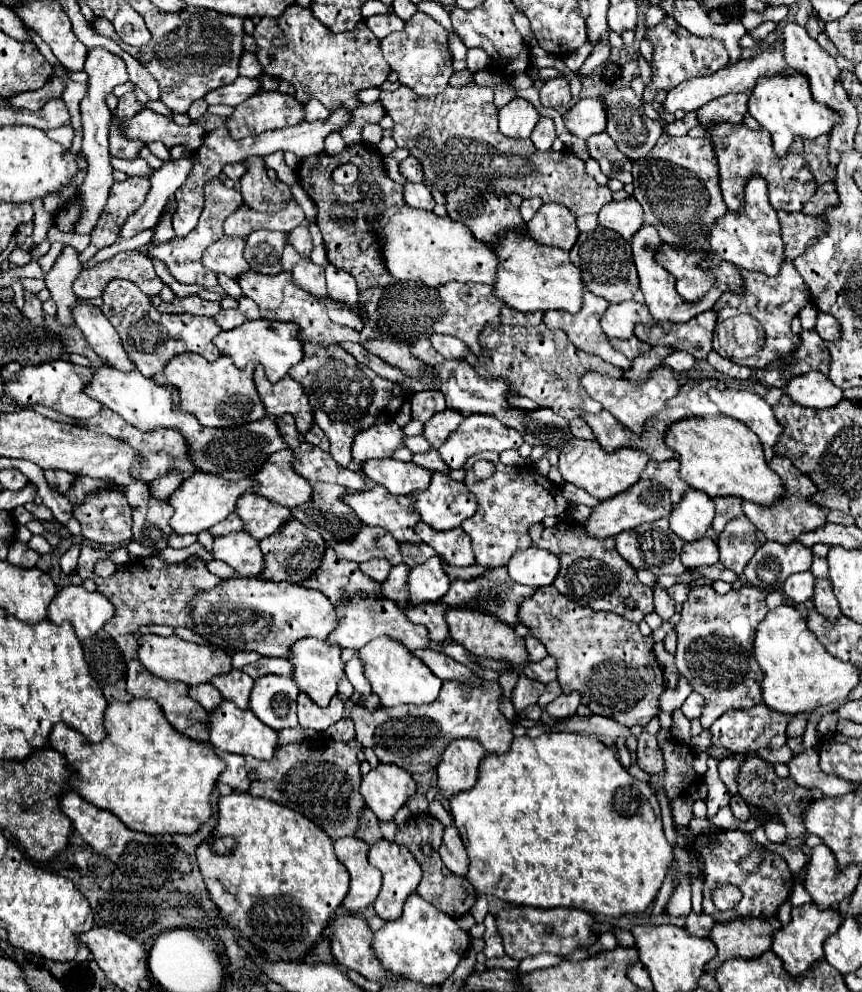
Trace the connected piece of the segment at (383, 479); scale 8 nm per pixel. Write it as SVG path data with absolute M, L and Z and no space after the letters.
M371 459L363 463L363 473L377 485L383 485L393 495L409 495L417 489L427 489L431 471L421 469L415 463L403 463L397 459Z

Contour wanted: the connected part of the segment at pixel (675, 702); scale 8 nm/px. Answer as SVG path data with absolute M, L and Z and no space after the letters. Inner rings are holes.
M681 677L681 679L679 679L679 685L677 685L675 689L665 689L665 691L663 691L663 695L661 695L661 699L659 699L661 711L673 713L675 709L679 709L679 707L683 705L683 701L689 697L691 691L693 691L691 685Z

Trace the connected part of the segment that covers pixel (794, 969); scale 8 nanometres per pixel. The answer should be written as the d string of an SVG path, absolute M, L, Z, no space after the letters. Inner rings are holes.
M807 903L801 907L793 907L791 923L785 925L781 931L773 933L773 951L783 961L783 967L789 975L803 975L811 963L823 959L823 943L829 935L833 935L841 925L841 915L835 909L819 909L815 903Z

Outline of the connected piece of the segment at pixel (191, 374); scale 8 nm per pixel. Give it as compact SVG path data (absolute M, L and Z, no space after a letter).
M183 353L173 357L167 367L157 373L153 379L159 385L177 387L181 393L181 409L193 413L201 425L205 427L237 427L255 419L263 419L265 407L259 399L259 393L253 383L254 362L244 369L237 369L229 357L221 357L219 361L209 363L205 357L195 353Z

